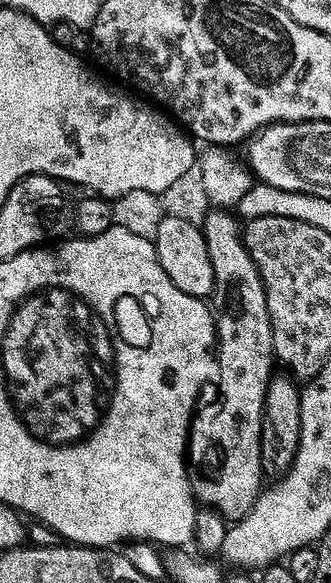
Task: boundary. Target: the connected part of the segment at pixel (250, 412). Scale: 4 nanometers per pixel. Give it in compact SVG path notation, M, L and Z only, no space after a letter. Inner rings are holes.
M212 210L202 222L214 266L210 307L216 318L220 401L205 412L195 413L188 437L188 478L192 481L192 495L205 509L212 509L228 522L239 522L251 514L266 487L262 470L262 418L276 351L268 292L254 258L250 258L244 245L241 221L231 215L228 210Z

